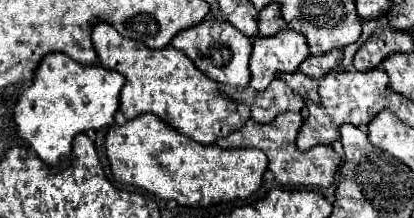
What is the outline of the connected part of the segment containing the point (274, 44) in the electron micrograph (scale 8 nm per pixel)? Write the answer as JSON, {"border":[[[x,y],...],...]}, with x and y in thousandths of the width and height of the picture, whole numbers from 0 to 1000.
{"border":[[[686,133],[667,161],[657,161],[657,170],[623,170],[614,188],[614,225],[609,225],[609,252],[604,252],[604,326],[609,326],[604,399],[614,399],[618,417],[638,417],[671,335],[715,335],[720,298],[744,252],[749,252],[749,234],[744,234],[734,161],[725,161],[705,133]]]}

